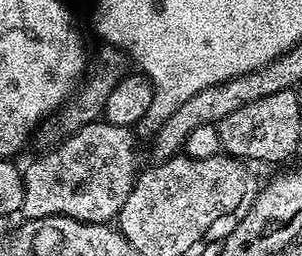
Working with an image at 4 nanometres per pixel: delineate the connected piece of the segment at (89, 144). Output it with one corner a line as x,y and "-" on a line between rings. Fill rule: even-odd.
98,120
79,128
71,137
58,142
56,146
41,152
41,155
23,170
25,191
20,213
26,219
46,218
62,214
80,222
112,223
123,208
124,201
133,188
134,179
139,174
137,168
138,139
134,131
127,126
116,126
104,120

